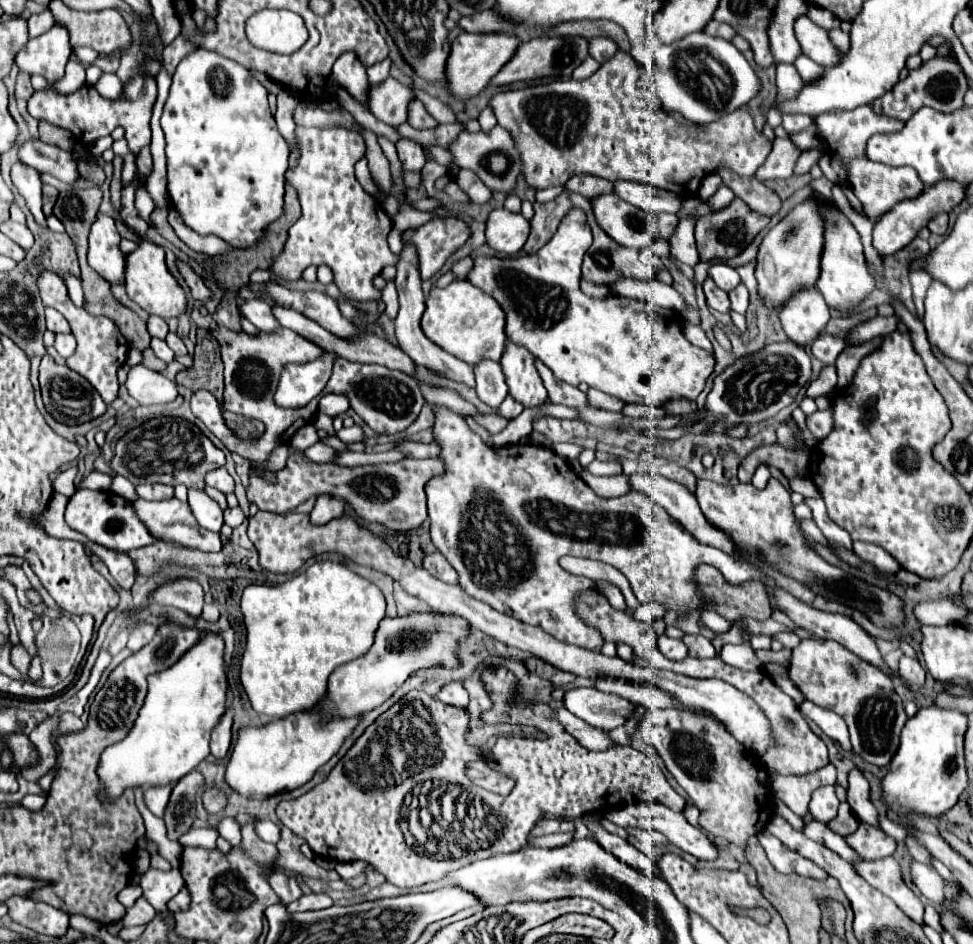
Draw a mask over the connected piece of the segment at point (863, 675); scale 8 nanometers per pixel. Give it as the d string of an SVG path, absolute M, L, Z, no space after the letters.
M806 638L792 650L788 676L810 702L844 718L858 756L876 766L886 766L892 760L900 744L900 730L906 722L906 714L888 674L862 662L862 658L850 654L838 642Z

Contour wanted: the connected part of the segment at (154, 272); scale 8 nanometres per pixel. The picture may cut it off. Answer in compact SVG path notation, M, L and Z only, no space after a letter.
M140 240L140 248L126 258L126 292L148 314L158 314L162 318L178 318L186 312L186 294L166 266L164 248L148 240Z

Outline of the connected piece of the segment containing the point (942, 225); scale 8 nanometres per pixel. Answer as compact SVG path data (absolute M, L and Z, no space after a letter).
M946 212L938 214L938 216L928 224L928 228L932 230L932 234L946 234L946 230L948 230L948 214L946 214Z

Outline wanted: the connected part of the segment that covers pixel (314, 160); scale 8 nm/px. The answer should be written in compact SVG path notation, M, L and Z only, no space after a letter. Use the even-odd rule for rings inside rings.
M296 126L294 138L300 156L296 166L288 168L286 184L298 192L302 216L290 226L282 252L272 260L272 276L280 282L292 282L302 276L308 264L326 264L334 272L334 284L344 298L354 298L358 302L380 300L382 296L374 286L374 278L384 266L396 266L400 256L392 254L386 242L390 218L380 202L362 190L354 176L354 164L366 154L362 134L344 128L318 130Z

